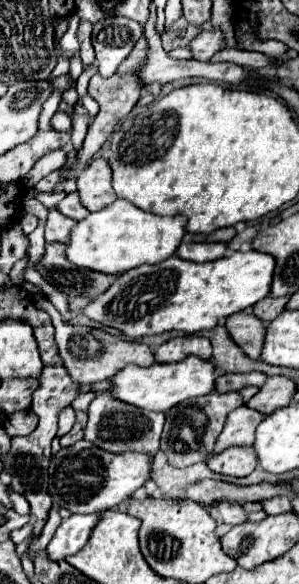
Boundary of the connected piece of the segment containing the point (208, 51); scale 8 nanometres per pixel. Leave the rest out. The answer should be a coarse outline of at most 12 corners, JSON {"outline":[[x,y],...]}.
{"outline":[[204,26],[190,42],[196,60],[206,62],[222,48],[220,28]]}

